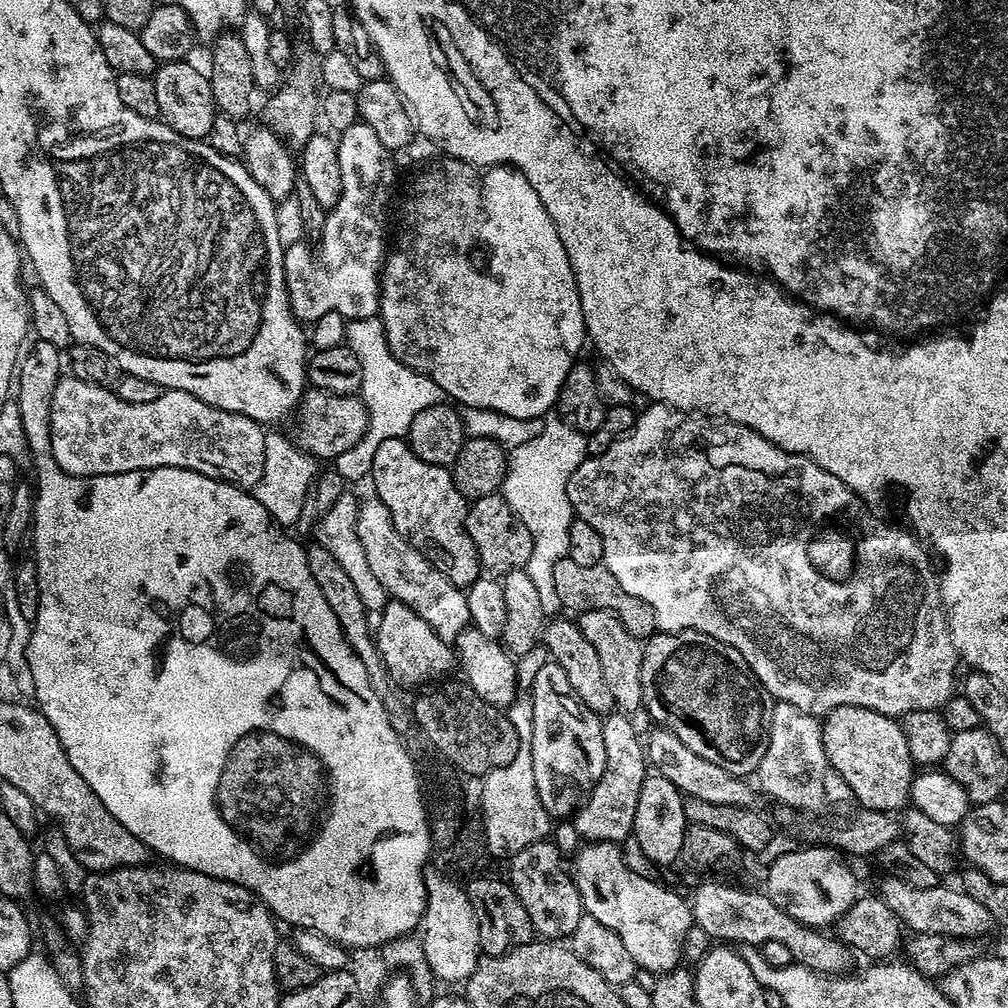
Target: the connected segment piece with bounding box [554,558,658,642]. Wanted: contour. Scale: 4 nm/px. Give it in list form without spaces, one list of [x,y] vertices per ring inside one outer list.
[[[567,558],[558,561],[554,566],[554,594],[558,594],[561,609],[569,608],[572,614],[590,610],[614,614],[622,622],[622,626],[626,626],[626,630],[630,630],[630,634],[634,634],[642,642],[658,631],[654,610],[650,610],[650,606],[642,602],[642,598],[634,598],[634,594],[629,594],[622,582],[618,582],[618,578],[614,578],[614,574],[610,574],[610,570],[602,562],[594,566],[578,566],[578,562]]]

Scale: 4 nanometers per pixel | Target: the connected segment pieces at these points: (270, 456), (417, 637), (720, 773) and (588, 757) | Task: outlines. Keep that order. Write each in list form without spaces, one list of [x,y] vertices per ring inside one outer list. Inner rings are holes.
[[[268,430],[264,434],[266,446],[266,462],[262,466],[262,478],[258,478],[254,495],[272,519],[281,526],[296,524],[304,512],[304,503],[309,503],[310,493],[313,491],[314,481],[318,476],[318,461],[315,456],[297,448],[291,439],[288,440],[280,430]]]
[[[389,599],[384,611],[379,613],[374,635],[378,650],[382,654],[382,662],[388,671],[388,678],[393,685],[401,689],[416,687],[419,689],[421,686],[431,685],[447,677],[452,667],[454,669],[457,667],[458,656],[453,645],[438,638],[438,634],[434,634],[430,625],[422,622],[422,618],[418,618],[418,614],[410,610],[410,606],[397,600]]]
[[[659,726],[651,729],[653,732],[646,736],[646,760],[652,764],[662,778],[674,782],[674,786],[685,797],[706,798],[706,802],[725,804],[726,806],[749,807],[753,803],[752,792],[748,789],[747,779],[722,770],[722,766],[714,766],[714,762],[706,762],[694,750],[687,748],[668,728]]]
[[[549,663],[532,679],[532,765],[538,798],[553,818],[568,818],[592,791],[606,770],[606,746],[602,746],[602,720],[586,710],[574,695],[574,686],[566,679],[562,666]],[[569,815],[569,816],[568,816]],[[562,816],[562,817],[559,817]]]

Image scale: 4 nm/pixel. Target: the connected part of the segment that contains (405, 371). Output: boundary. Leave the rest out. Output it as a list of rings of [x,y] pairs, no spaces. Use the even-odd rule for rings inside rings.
[[[379,315],[367,316],[361,320],[347,321],[347,347],[358,354],[358,362],[362,362],[362,386],[358,393],[364,401],[368,413],[366,434],[346,454],[334,461],[335,472],[345,482],[371,477],[374,466],[374,450],[395,436],[403,437],[407,433],[410,422],[418,410],[426,410],[426,406],[434,406],[445,399],[440,387],[430,378],[410,370],[388,349],[388,340],[384,337],[384,323]]]

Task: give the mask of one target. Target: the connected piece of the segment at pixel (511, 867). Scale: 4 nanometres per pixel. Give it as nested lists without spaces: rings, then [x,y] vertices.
[[[551,839],[534,842],[507,861],[506,879],[514,894],[518,894],[518,902],[522,902],[526,914],[530,914],[533,933],[548,942],[567,941],[578,927],[578,918],[586,915],[576,881],[569,869],[568,872],[564,869],[564,861],[565,857]]]

